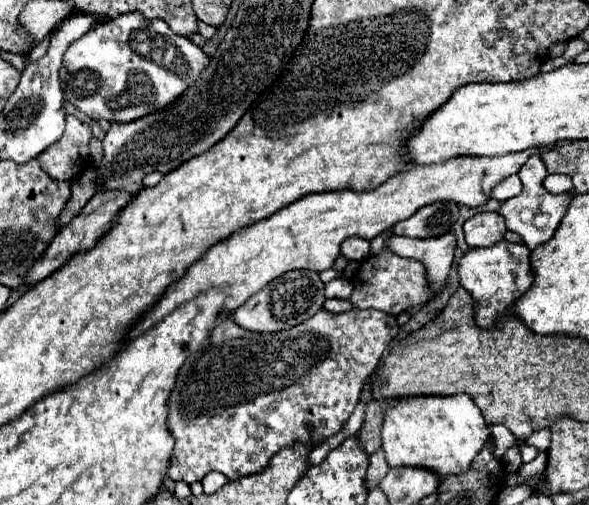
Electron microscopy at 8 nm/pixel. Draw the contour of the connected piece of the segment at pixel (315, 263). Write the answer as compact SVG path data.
M539 149L507 153L503 157L453 157L451 161L435 165L413 165L411 169L397 173L371 191L331 191L303 197L303 201L295 201L279 210L279 213L267 217L267 221L259 221L247 229L241 229L239 233L227 237L227 241L211 247L201 261L191 265L183 281L171 285L161 297L159 305L155 305L155 309L151 309L151 313L147 313L147 317L143 317L143 321L131 329L133 333L129 339L135 339L159 323L171 313L171 309L193 299L203 289L217 285L231 287L231 295L225 301L225 313L231 313L255 291L261 291L269 281L291 269L331 269L339 255L339 245L347 237L363 237L365 241L373 241L381 231L411 217L425 205L437 201L455 201L467 207L481 207L491 197L491 189L509 175L519 173L521 165L533 153L539 153Z

